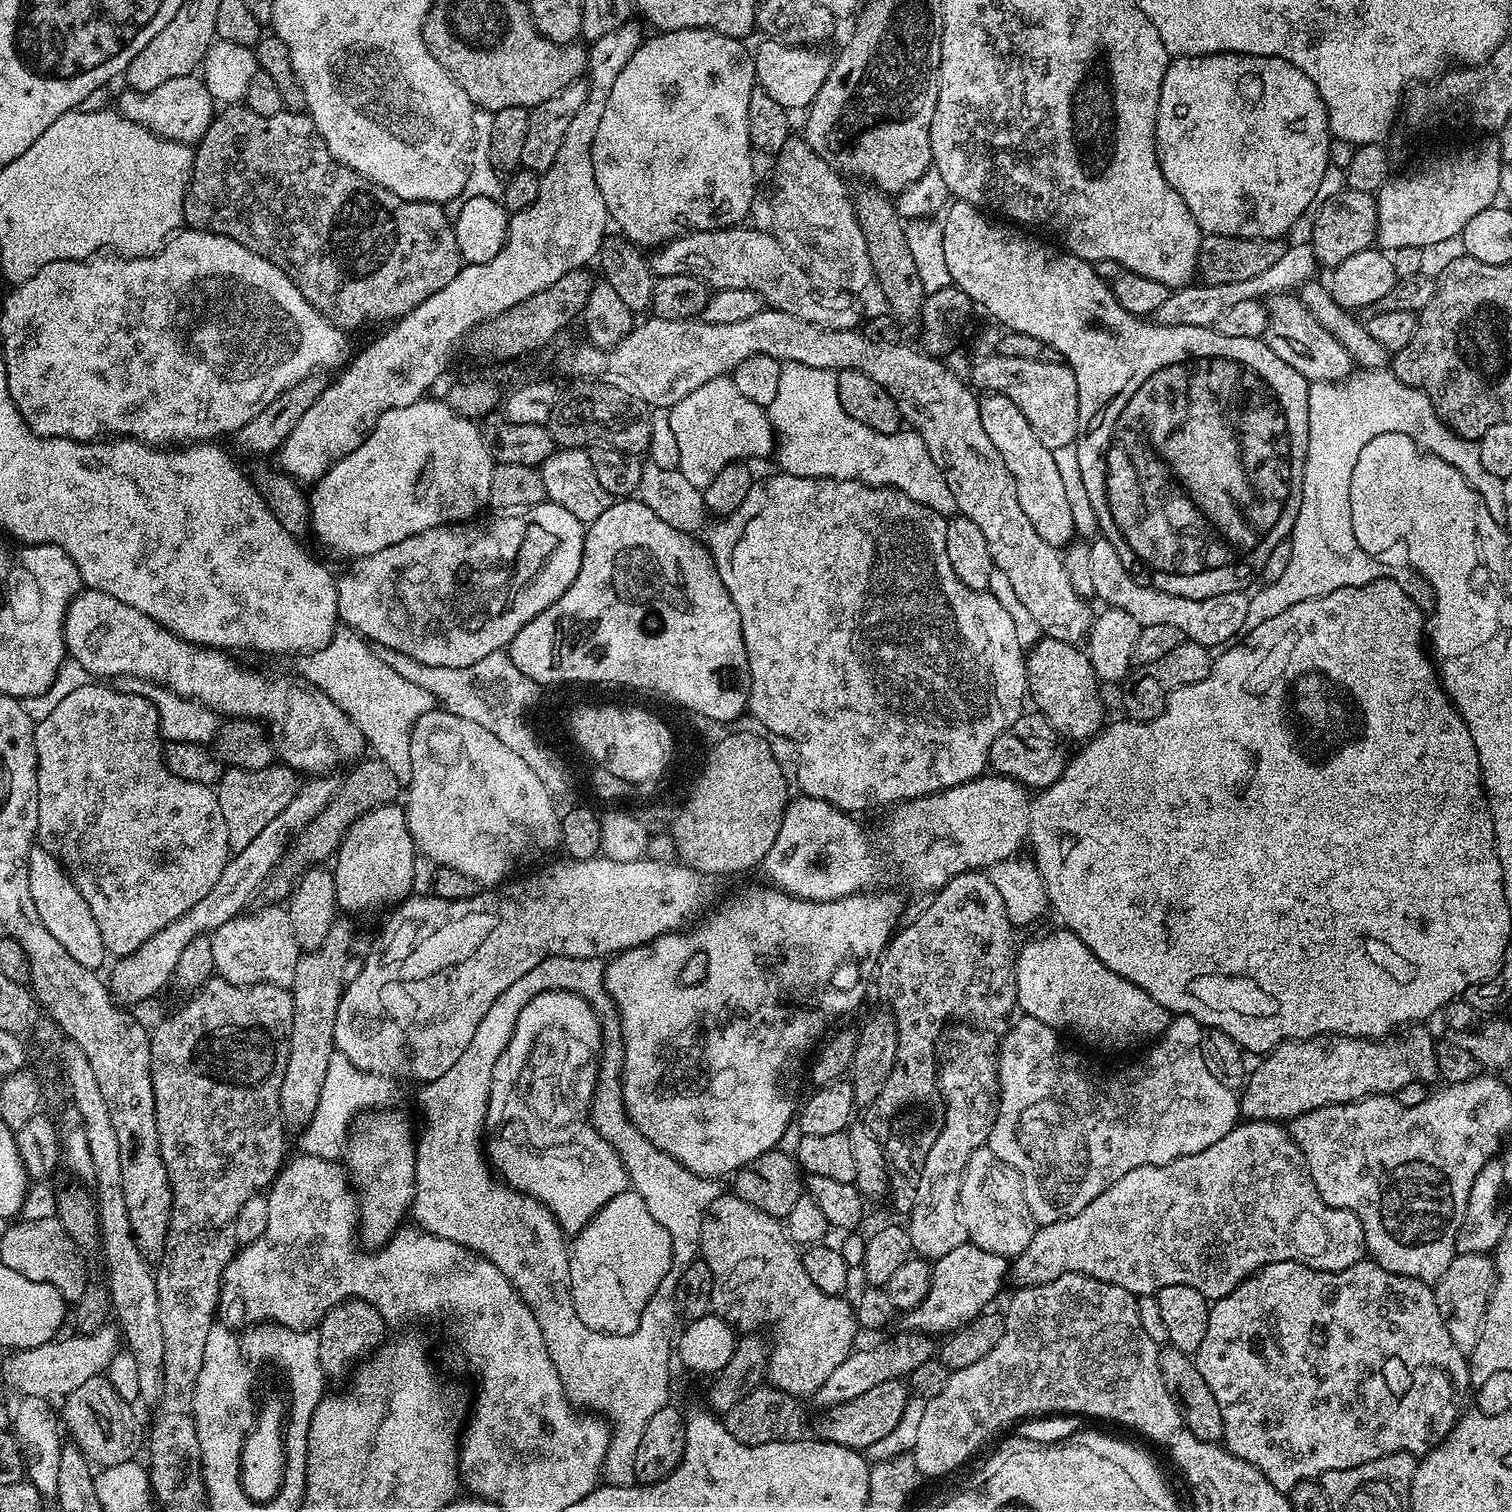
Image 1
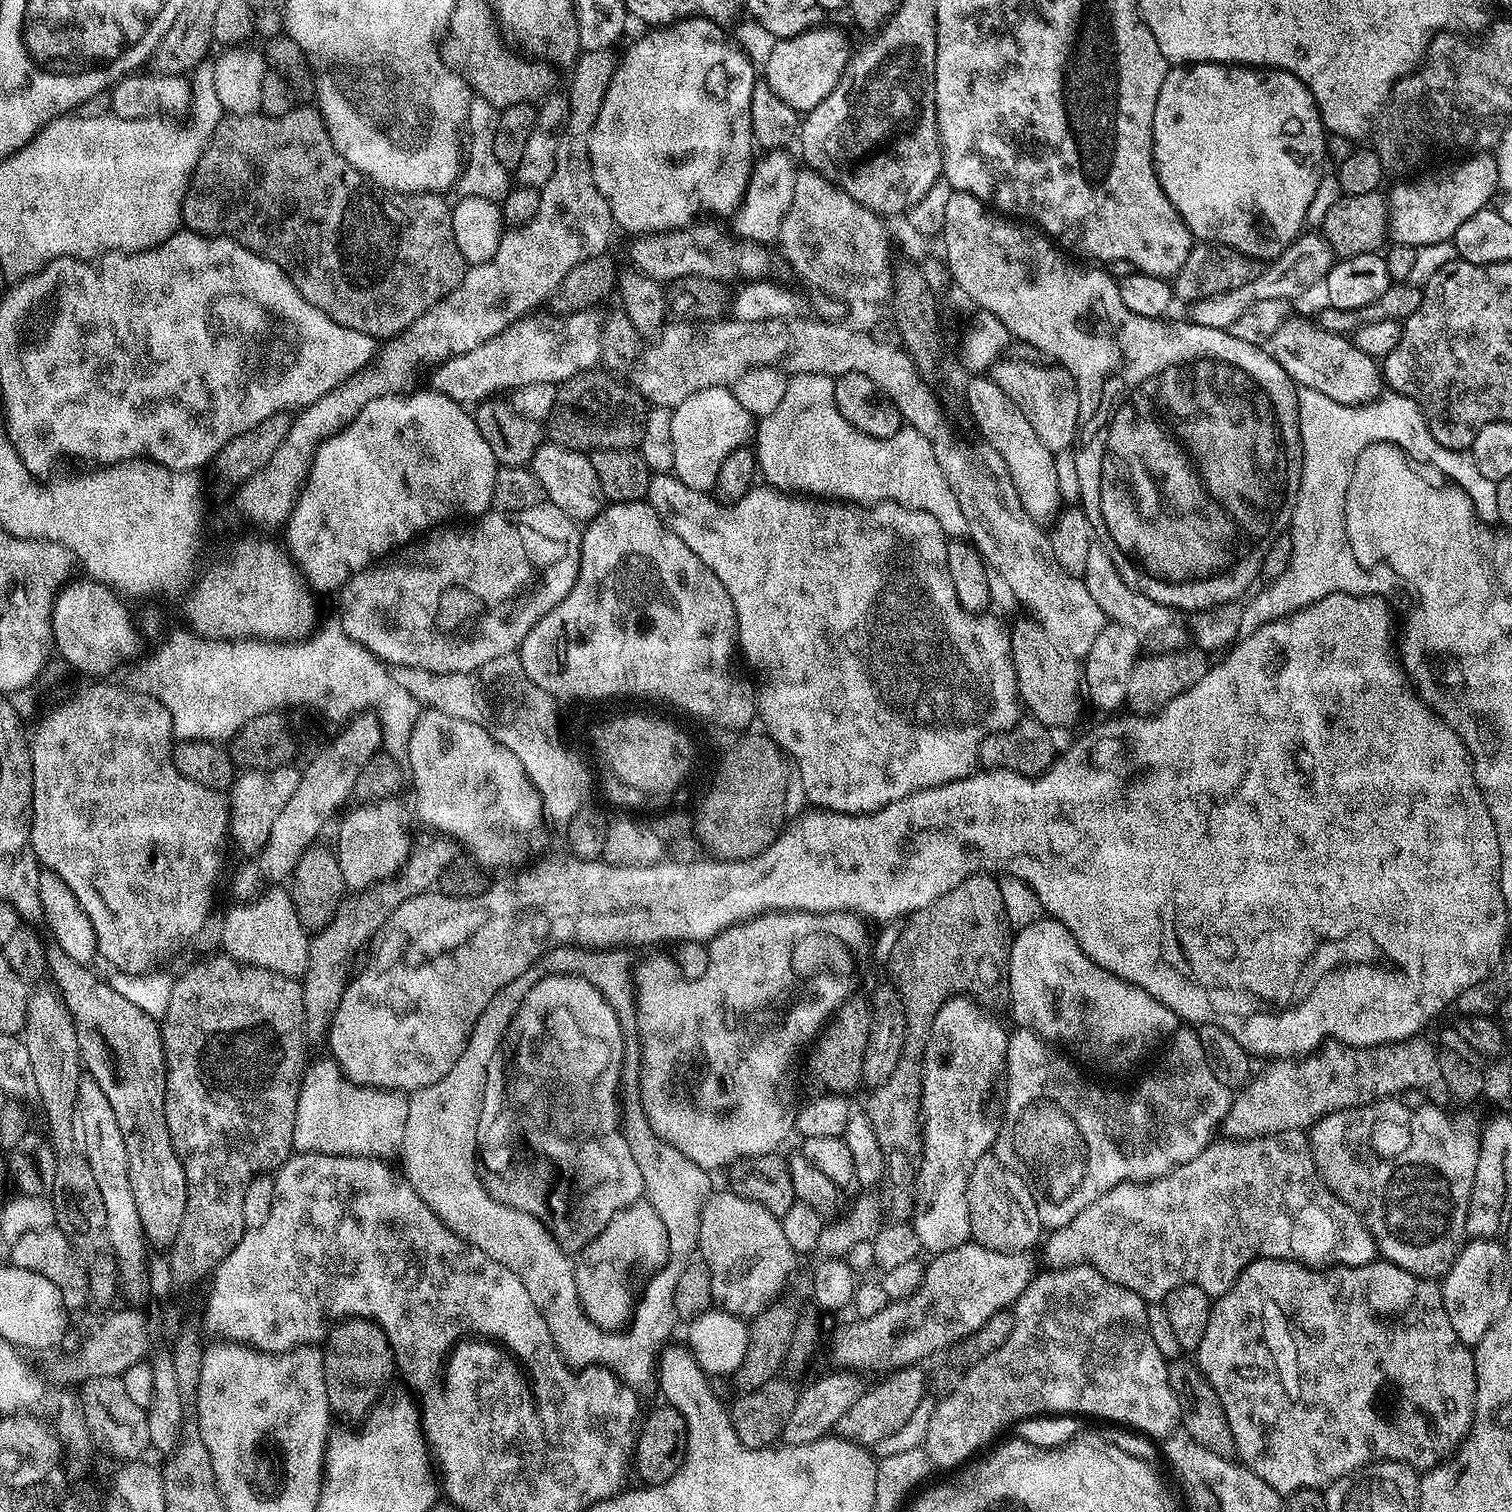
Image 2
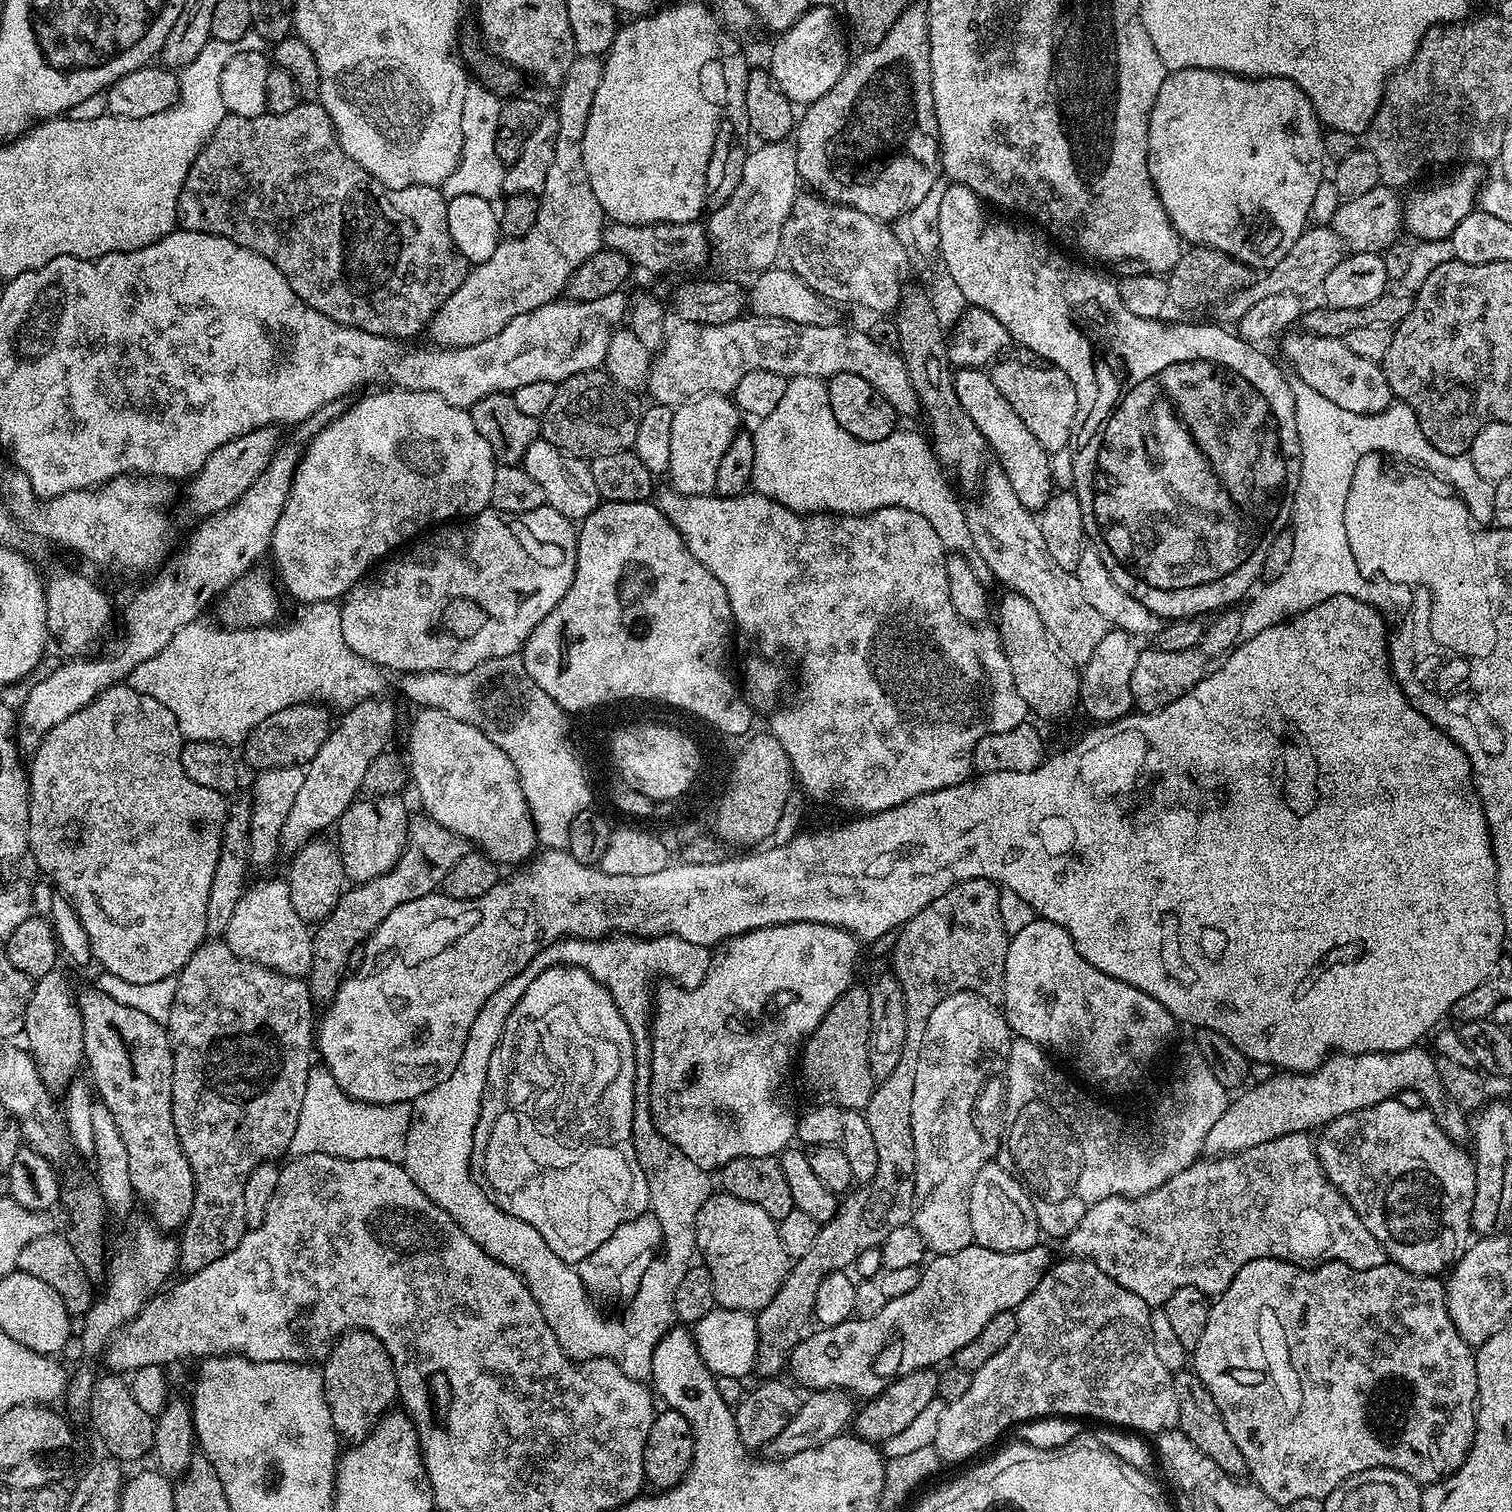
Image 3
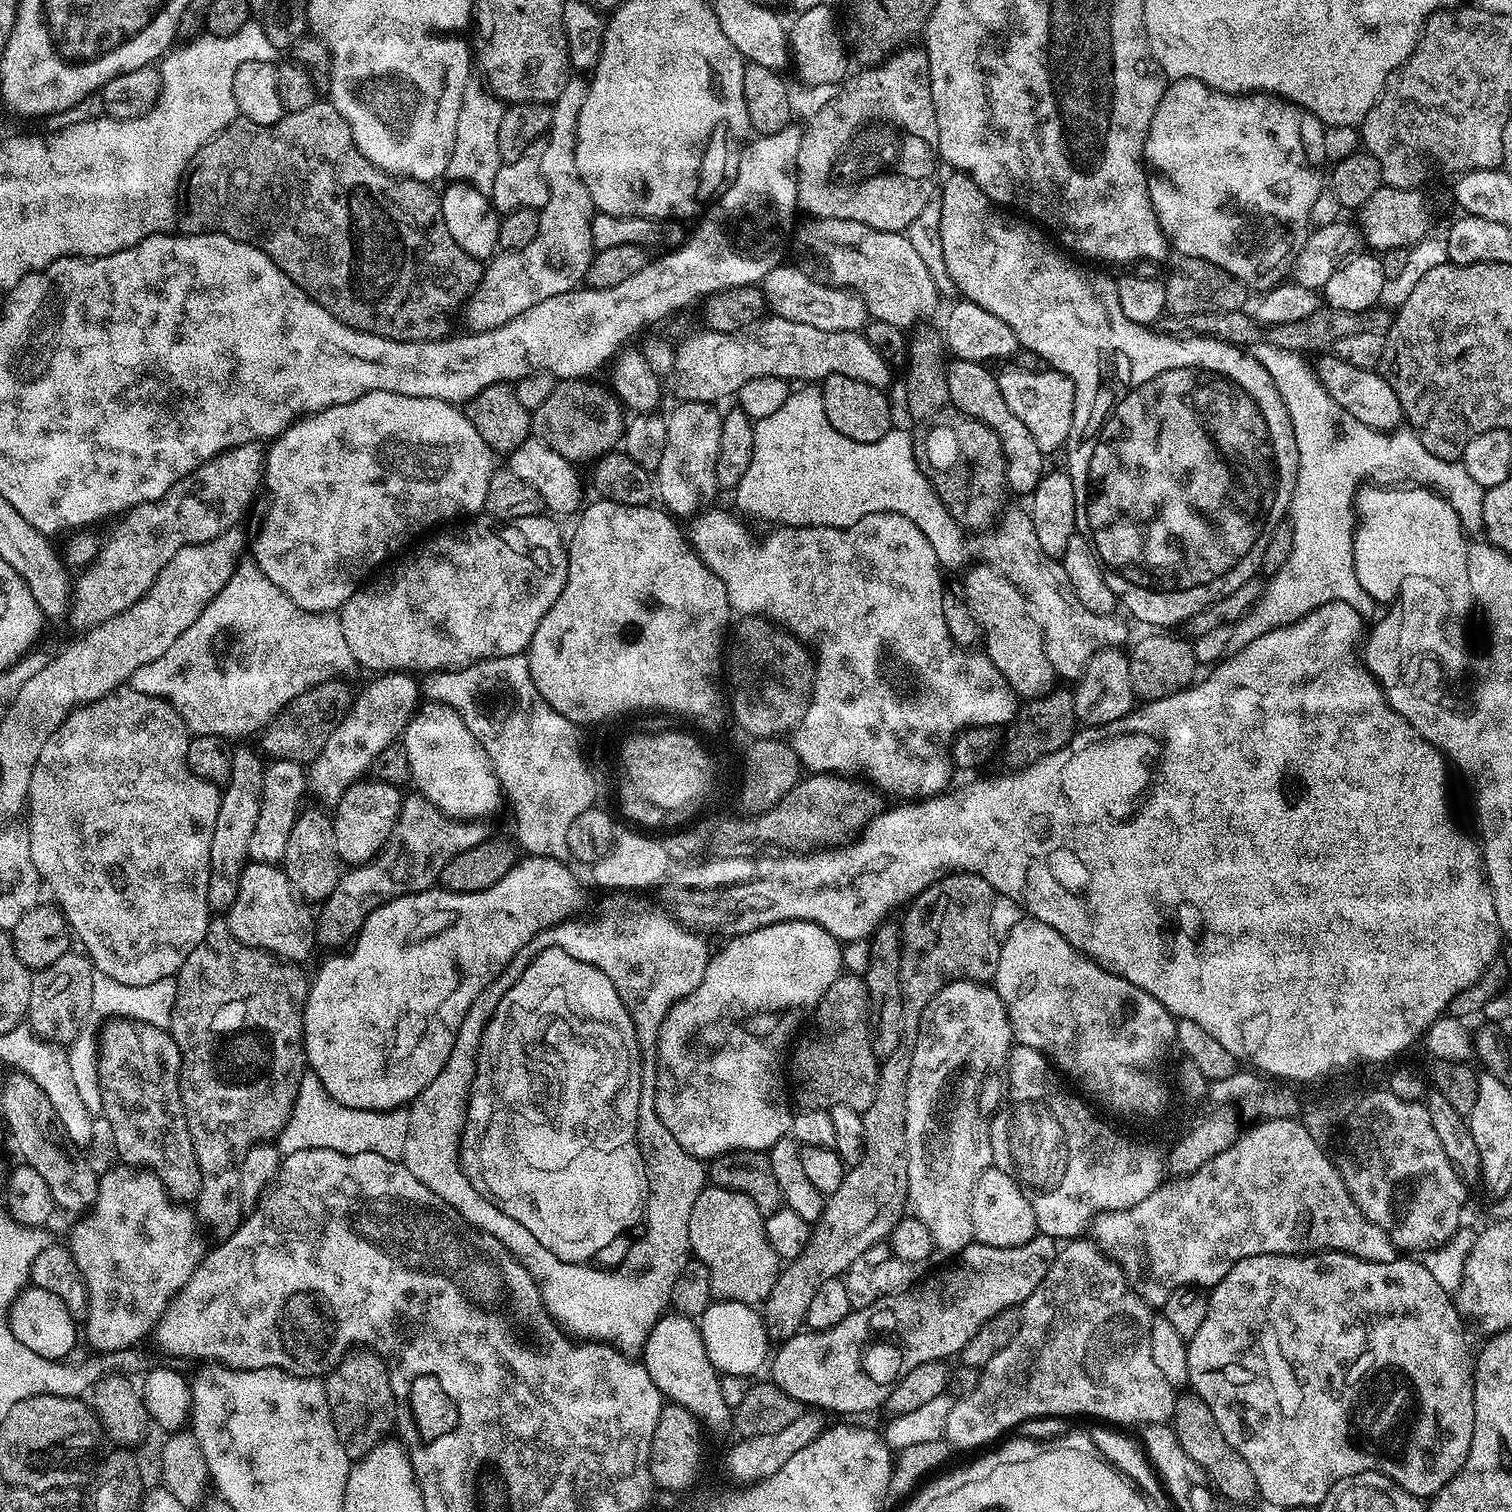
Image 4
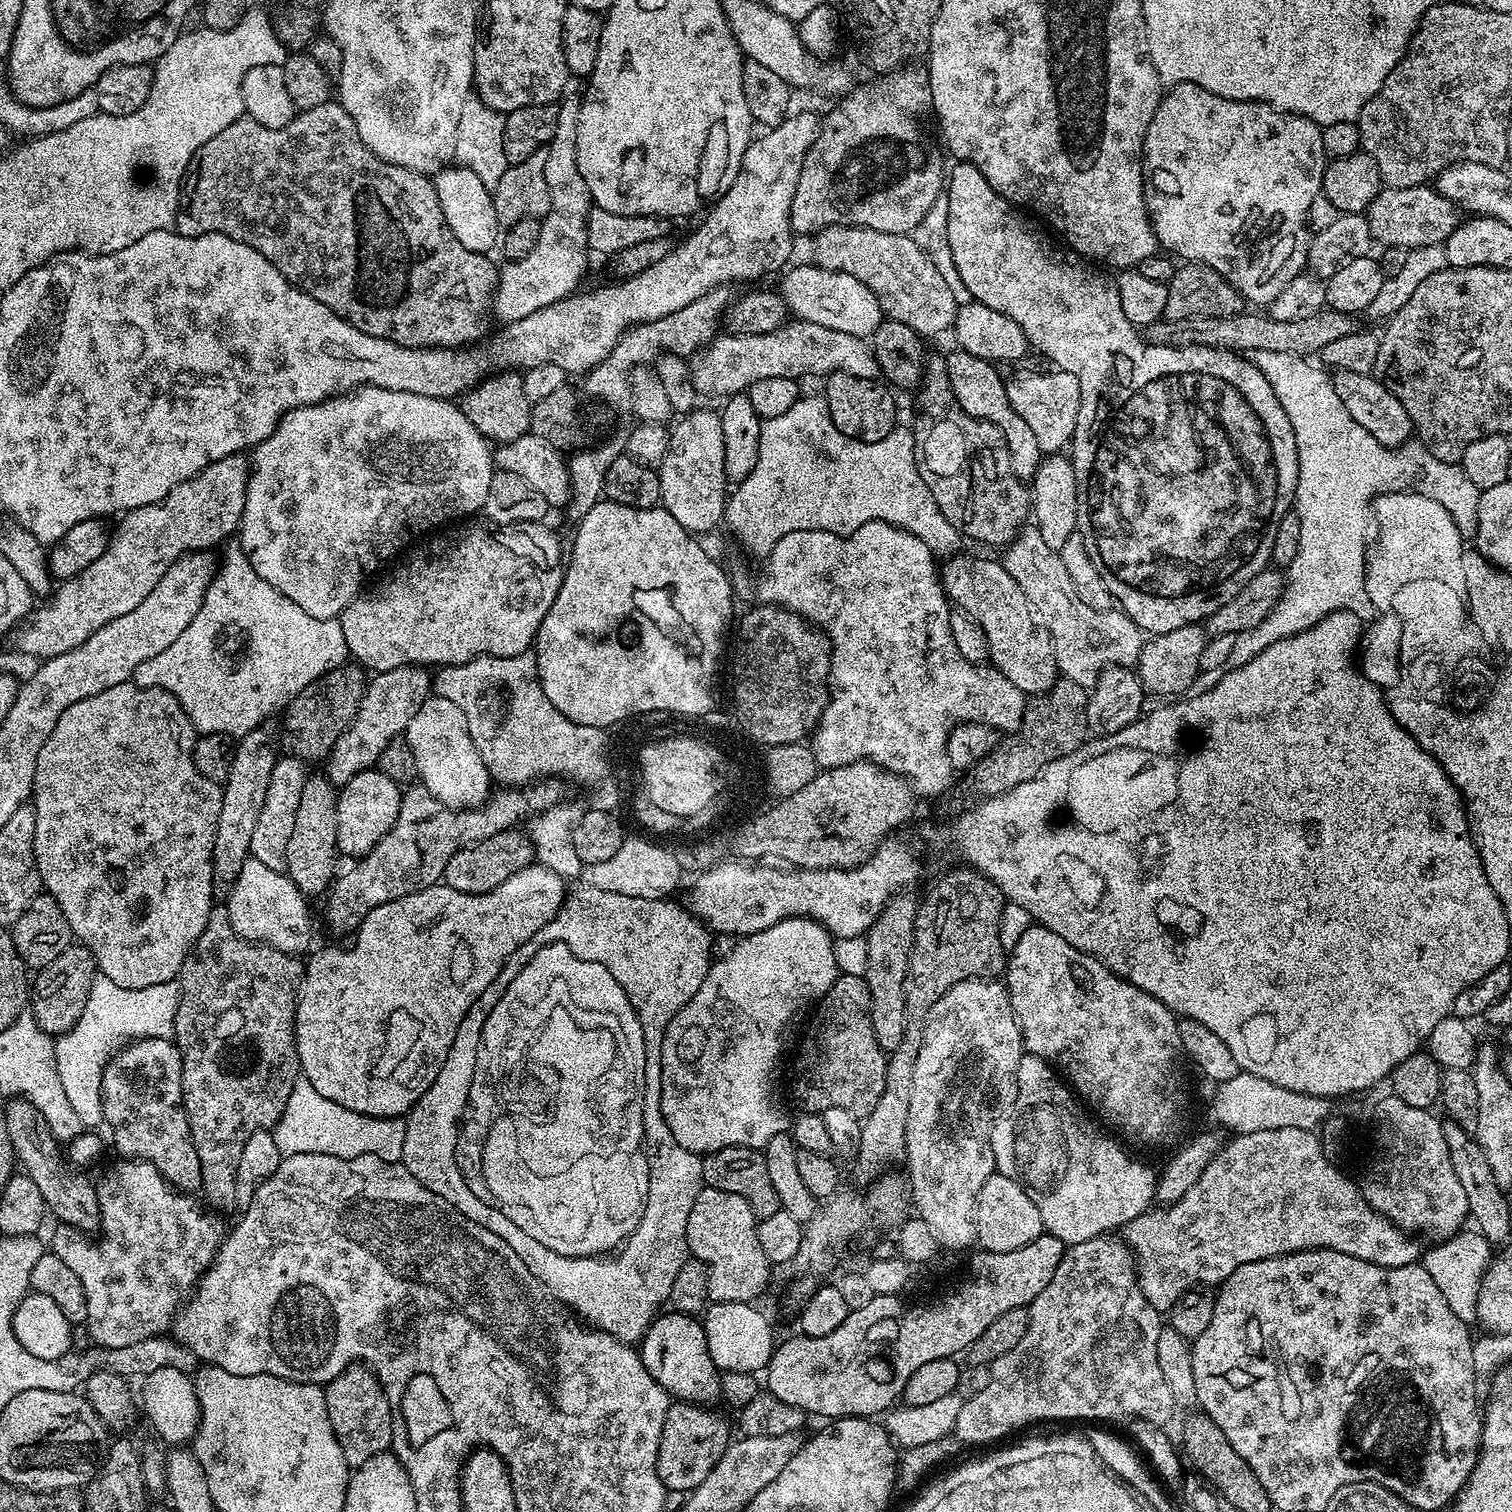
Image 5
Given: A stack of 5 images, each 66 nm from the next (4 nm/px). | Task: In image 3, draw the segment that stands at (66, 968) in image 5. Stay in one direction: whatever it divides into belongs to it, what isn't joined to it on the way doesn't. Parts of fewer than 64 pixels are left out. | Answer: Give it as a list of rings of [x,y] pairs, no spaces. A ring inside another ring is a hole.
[[[53,970],[33,983],[30,1002],[26,1006],[23,1035],[28,1036],[26,1047],[32,1053],[45,1086],[50,1090],[67,1089],[75,1081],[72,1079],[76,1071],[85,1063],[84,1039],[80,1005],[74,992],[72,996],[71,982],[60,970]]]

